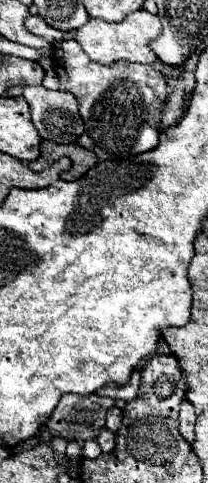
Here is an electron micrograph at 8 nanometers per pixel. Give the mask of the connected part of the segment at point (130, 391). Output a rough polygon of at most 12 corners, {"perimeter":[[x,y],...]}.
{"perimeter":[[133,370],[129,384],[105,386],[99,394],[129,402],[139,390],[139,370]]}

